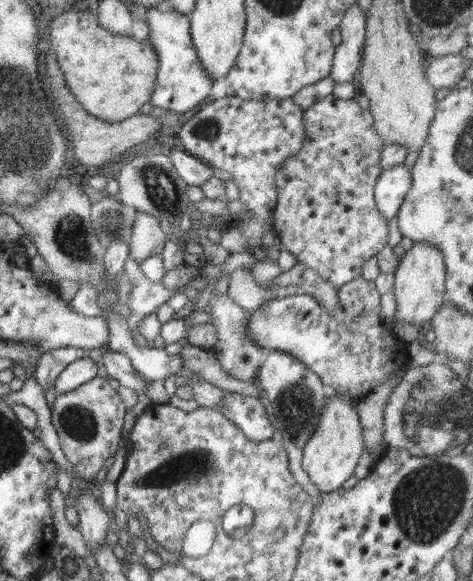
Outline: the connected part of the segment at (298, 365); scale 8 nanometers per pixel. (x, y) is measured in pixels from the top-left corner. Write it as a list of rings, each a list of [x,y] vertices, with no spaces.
[[[277,349],[266,351],[263,361],[264,363],[261,365],[255,381],[260,389],[264,391],[264,397],[269,400],[265,401],[264,409],[265,413],[268,413],[269,421],[272,422],[275,429],[273,441],[279,442],[285,448],[288,455],[288,467],[291,474],[301,485],[301,488],[309,494],[311,502],[313,502],[313,506],[315,507],[319,504],[319,495],[321,492],[315,487],[315,485],[313,485],[311,479],[309,479],[307,473],[305,473],[301,467],[302,453],[307,440],[310,439],[311,435],[313,435],[314,429],[317,427],[317,424],[319,424],[319,417],[321,417],[321,411],[323,411],[323,407],[325,407],[327,399],[331,399],[333,393],[328,387],[324,386],[321,379],[313,373],[312,370],[309,370],[305,365],[303,365],[303,363],[301,363],[301,361],[295,359],[295,357],[291,357],[291,355],[283,353],[283,351],[277,351]]]

